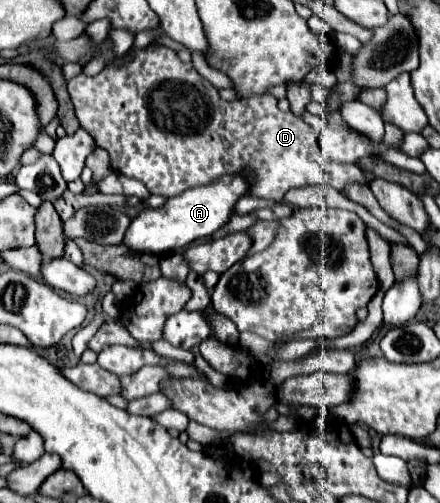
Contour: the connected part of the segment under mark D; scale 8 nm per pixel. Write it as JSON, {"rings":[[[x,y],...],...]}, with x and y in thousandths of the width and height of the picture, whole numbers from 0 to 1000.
{"rings":[[[339,91],[330,99],[316,99],[280,135],[243,131],[207,155],[180,147],[157,159],[152,175],[184,254],[211,270],[216,290],[248,302],[252,334],[266,346],[325,362],[343,386],[389,394],[411,386],[416,378],[475,366],[498,350],[539,346],[557,330],[580,334],[580,390],[607,398],[643,398],[643,386],[657,374],[707,366],[734,366],[761,378],[780,378],[793,366],[839,370],[825,342],[807,326],[748,322],[748,314],[739,314],[730,306],[730,294],[720,290],[711,254],[666,223],[639,223],[620,191],[584,187],[516,203],[439,135],[439,127],[411,123],[393,99],[370,91]]]}

